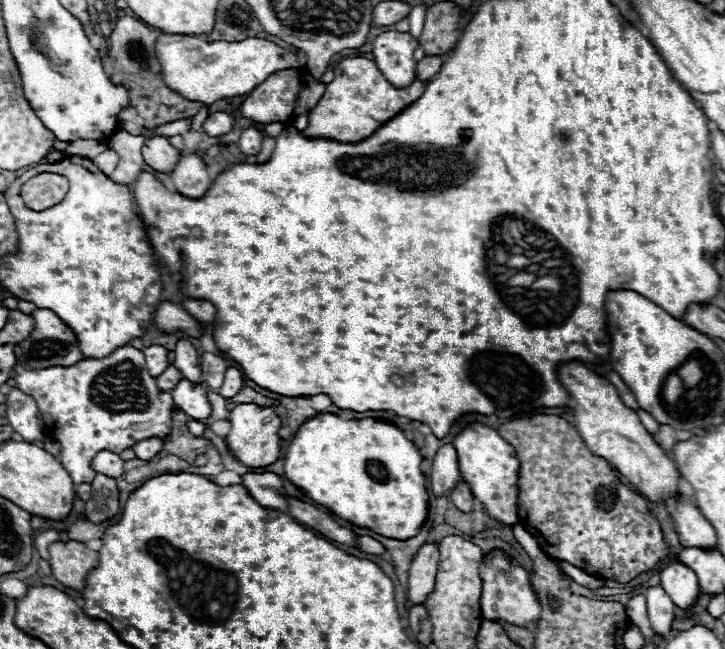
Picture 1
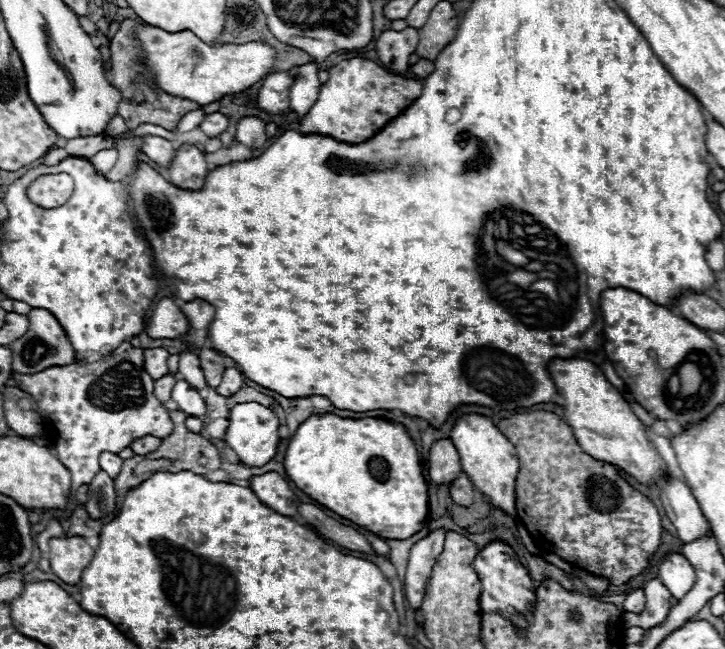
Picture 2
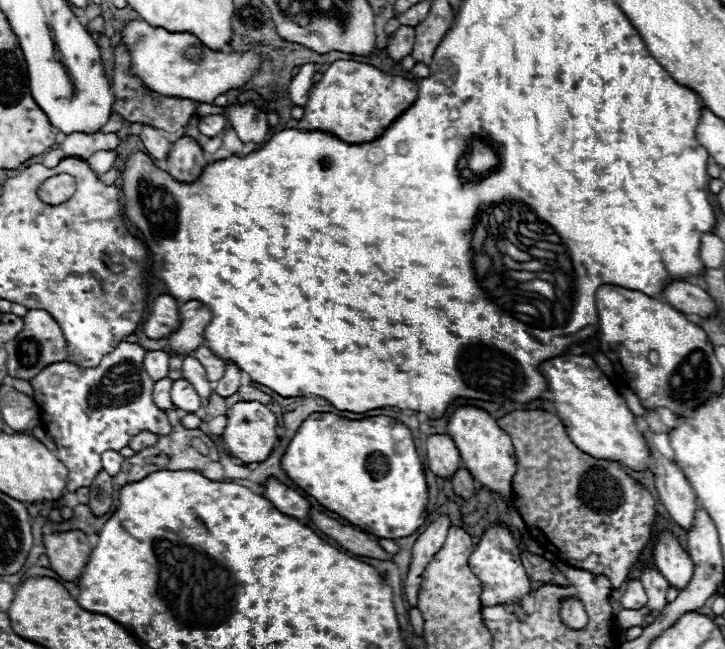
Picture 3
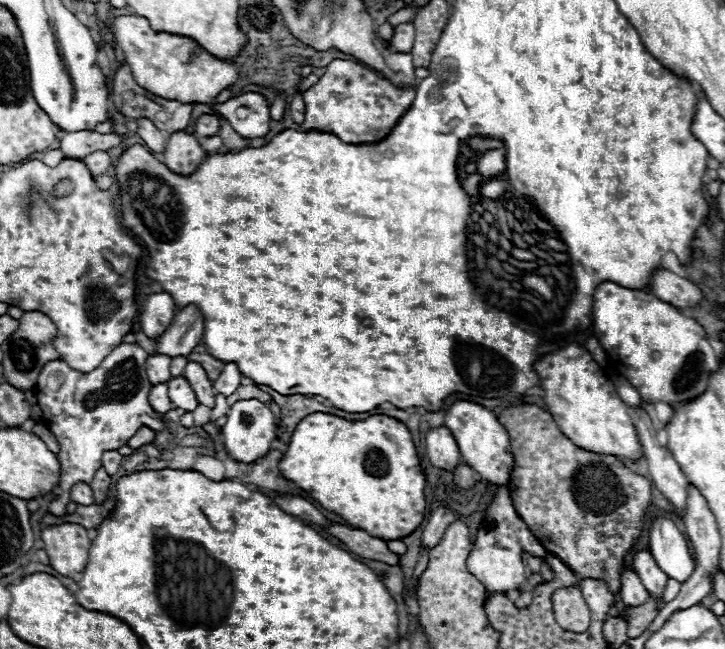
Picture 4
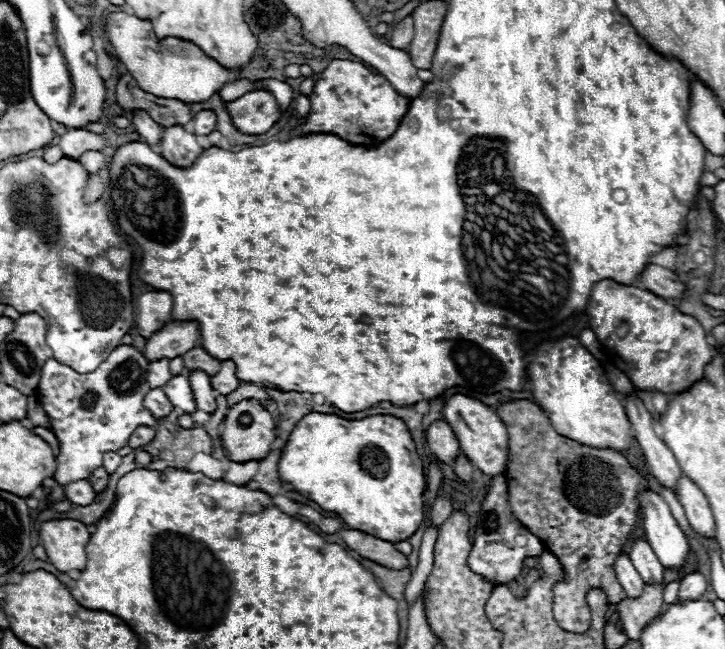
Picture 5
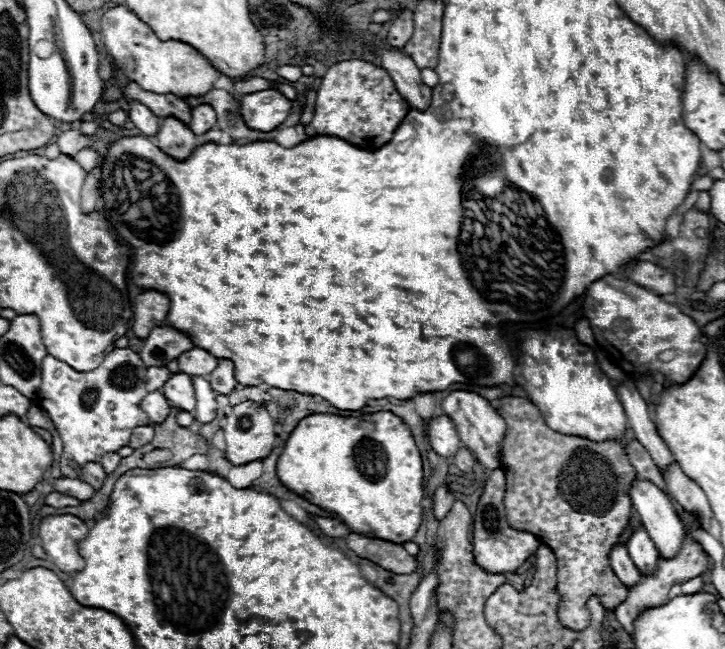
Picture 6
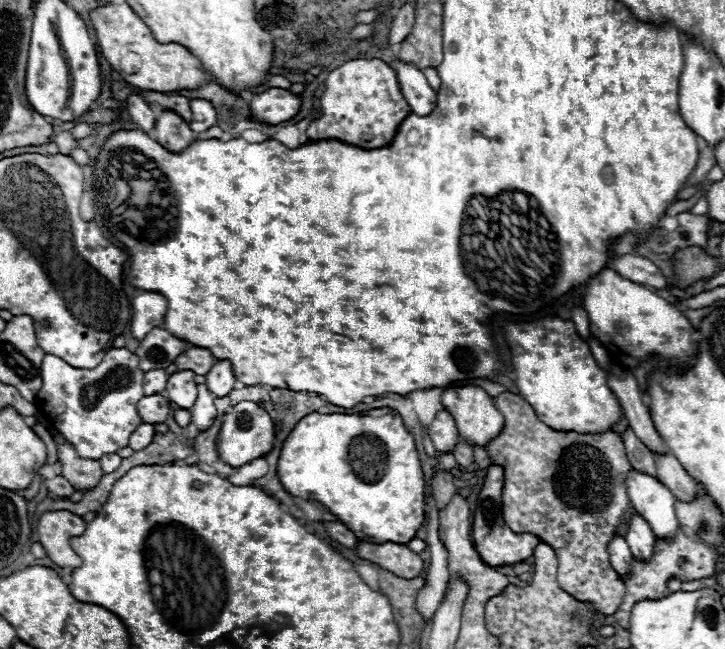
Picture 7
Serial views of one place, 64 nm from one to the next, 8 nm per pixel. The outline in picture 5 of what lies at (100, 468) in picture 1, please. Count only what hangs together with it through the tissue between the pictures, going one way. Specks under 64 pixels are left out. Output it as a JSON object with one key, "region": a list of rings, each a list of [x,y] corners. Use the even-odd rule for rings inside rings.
{"region":[[[106,452],[102,466],[104,466],[104,470],[106,470],[108,474],[112,474],[112,472],[116,472],[116,468],[120,466],[120,460],[122,460],[122,456],[118,456],[118,452]]]}

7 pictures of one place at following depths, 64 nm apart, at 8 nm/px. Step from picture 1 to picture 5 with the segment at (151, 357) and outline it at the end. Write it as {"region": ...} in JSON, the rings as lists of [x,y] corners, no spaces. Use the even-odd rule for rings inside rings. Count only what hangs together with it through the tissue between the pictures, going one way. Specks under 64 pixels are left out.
{"region":[[[162,358],[162,360],[154,360],[148,364],[148,384],[150,388],[158,388],[158,386],[164,386],[172,374],[168,370],[168,358]]]}

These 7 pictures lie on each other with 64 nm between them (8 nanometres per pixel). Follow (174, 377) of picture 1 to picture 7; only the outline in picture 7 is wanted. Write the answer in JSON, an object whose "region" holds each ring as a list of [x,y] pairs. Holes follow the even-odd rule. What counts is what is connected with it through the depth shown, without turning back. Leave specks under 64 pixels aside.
{"region":[[[152,394],[144,396],[138,404],[138,412],[146,424],[162,424],[168,418],[170,404],[164,400],[162,394]]]}

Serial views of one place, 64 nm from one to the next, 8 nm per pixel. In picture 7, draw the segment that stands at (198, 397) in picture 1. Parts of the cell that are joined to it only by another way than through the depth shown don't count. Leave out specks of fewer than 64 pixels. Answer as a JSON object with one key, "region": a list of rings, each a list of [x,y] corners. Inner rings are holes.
{"region":[[[188,370],[174,372],[168,378],[162,396],[168,402],[176,404],[178,408],[190,410],[194,406],[194,402],[196,402],[196,374],[188,372]]]}

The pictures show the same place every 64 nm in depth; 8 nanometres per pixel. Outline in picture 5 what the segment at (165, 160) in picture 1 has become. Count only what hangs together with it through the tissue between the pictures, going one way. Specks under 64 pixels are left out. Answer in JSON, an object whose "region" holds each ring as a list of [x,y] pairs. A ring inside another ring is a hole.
{"region":[[[138,112],[132,116],[132,124],[136,128],[136,132],[150,144],[156,146],[162,140],[162,128],[146,114],[146,112]]]}

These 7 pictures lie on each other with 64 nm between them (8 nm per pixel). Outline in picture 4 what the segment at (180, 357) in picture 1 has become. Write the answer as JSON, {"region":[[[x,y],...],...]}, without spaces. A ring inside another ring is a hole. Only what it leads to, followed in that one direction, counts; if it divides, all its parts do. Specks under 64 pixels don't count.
{"region":[[[188,362],[186,368],[184,368],[184,378],[190,382],[190,386],[192,386],[198,402],[214,408],[214,396],[216,396],[216,392],[212,388],[212,382],[206,376],[204,368],[200,364],[196,364],[196,362]]]}

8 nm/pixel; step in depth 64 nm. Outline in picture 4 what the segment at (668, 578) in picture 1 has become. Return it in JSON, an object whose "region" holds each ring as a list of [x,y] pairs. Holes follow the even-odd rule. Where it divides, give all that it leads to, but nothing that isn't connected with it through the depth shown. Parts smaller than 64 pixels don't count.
{"region":[[[656,518],[650,526],[650,552],[658,568],[672,580],[684,582],[694,572],[688,542],[668,518]]]}

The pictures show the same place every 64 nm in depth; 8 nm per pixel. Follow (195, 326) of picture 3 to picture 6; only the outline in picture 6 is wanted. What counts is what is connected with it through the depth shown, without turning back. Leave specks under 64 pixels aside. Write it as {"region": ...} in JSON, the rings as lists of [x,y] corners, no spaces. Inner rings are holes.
{"region":[[[172,326],[154,328],[150,336],[144,340],[144,346],[140,350],[140,358],[144,364],[168,364],[170,360],[178,358],[180,352],[186,352],[188,348],[194,348],[194,342],[188,334],[174,330]],[[168,360],[168,362],[164,362]]]}

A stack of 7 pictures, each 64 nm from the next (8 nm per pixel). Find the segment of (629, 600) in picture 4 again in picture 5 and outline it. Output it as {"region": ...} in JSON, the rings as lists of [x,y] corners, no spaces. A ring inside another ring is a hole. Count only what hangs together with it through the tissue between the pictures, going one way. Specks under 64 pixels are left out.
{"region":[[[624,552],[618,556],[614,568],[616,568],[618,582],[626,592],[626,598],[640,598],[644,594],[644,582]]]}

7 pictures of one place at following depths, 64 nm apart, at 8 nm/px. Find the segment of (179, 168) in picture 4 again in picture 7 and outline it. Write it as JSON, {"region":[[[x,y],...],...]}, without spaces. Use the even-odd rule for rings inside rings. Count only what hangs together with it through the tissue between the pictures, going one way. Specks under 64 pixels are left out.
{"region":[[[162,112],[156,120],[156,128],[148,136],[174,154],[184,152],[196,138],[190,126],[176,116],[176,112]]]}

